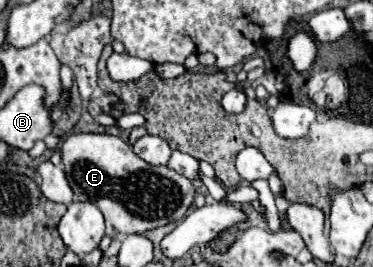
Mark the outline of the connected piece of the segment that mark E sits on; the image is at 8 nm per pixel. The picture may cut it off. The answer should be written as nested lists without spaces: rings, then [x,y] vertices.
[[[70,134],[60,154],[74,200],[96,204],[104,220],[118,234],[144,234],[146,230],[176,222],[186,216],[194,200],[194,186],[188,178],[166,166],[144,162],[132,152],[132,146],[118,136]]]

